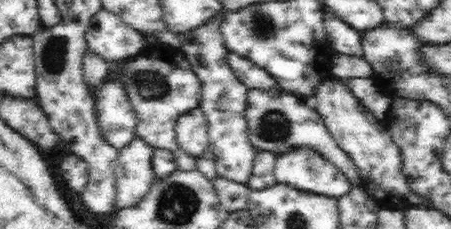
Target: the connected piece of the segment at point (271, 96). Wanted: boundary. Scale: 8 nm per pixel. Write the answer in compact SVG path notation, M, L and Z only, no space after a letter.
M266 86L265 89L250 89L248 91L248 121L249 142L258 151L271 151L284 154L297 148L311 149L323 156L341 170L353 185L359 185L361 177L357 163L329 132L324 117L319 109L307 103L306 99L279 87Z

